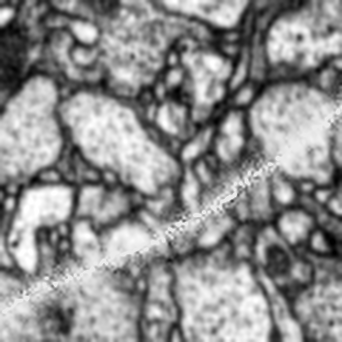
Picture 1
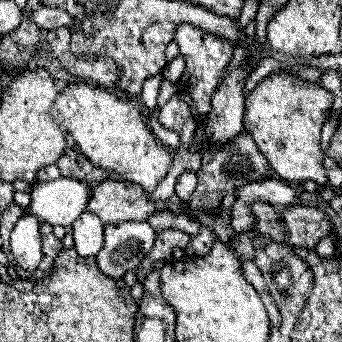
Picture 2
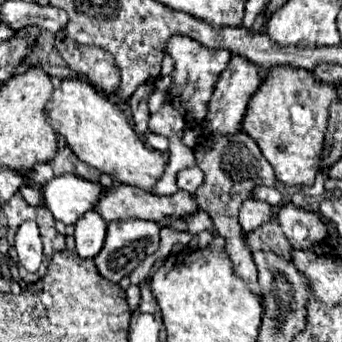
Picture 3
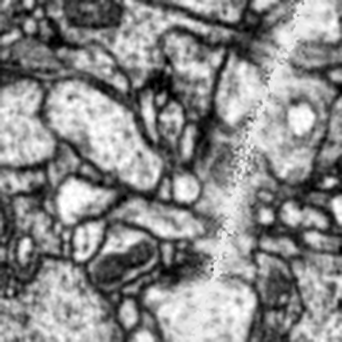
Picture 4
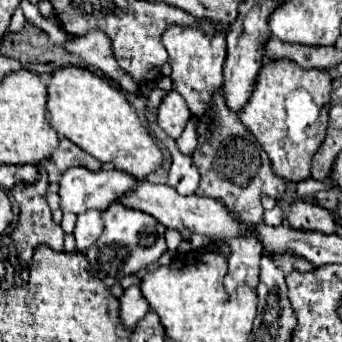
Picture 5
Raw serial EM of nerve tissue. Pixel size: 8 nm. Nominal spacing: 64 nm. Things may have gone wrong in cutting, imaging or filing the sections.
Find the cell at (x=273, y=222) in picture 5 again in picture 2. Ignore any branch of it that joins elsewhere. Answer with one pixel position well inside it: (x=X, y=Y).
(x=243, y=221)

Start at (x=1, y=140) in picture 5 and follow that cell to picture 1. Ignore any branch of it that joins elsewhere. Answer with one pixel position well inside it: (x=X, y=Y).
(x=28, y=138)

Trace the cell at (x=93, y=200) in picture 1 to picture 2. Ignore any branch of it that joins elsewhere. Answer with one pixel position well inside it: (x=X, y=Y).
(x=115, y=202)

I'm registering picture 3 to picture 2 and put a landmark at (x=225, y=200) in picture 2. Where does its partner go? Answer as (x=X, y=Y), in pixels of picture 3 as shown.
(x=232, y=195)

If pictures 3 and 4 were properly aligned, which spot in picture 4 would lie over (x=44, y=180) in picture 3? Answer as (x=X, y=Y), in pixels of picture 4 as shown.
(x=46, y=186)

